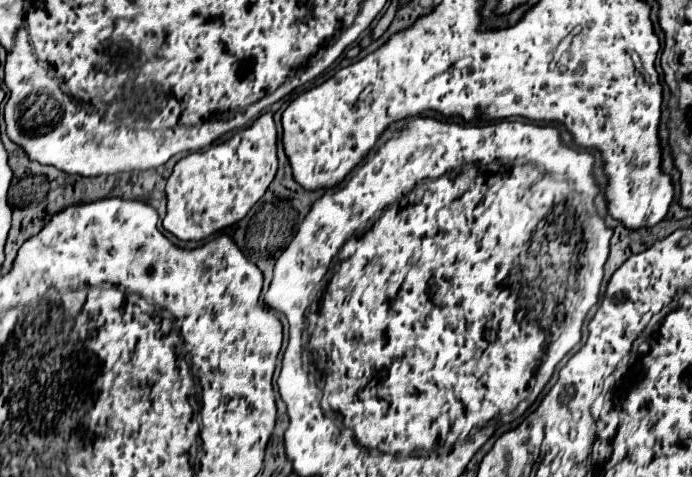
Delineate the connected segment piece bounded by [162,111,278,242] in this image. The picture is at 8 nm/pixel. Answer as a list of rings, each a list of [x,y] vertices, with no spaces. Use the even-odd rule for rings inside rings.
[[[267,111],[226,142],[214,144],[204,152],[192,152],[176,162],[166,184],[168,210],[162,222],[164,228],[184,242],[198,242],[236,224],[264,196],[276,168],[276,126]]]

